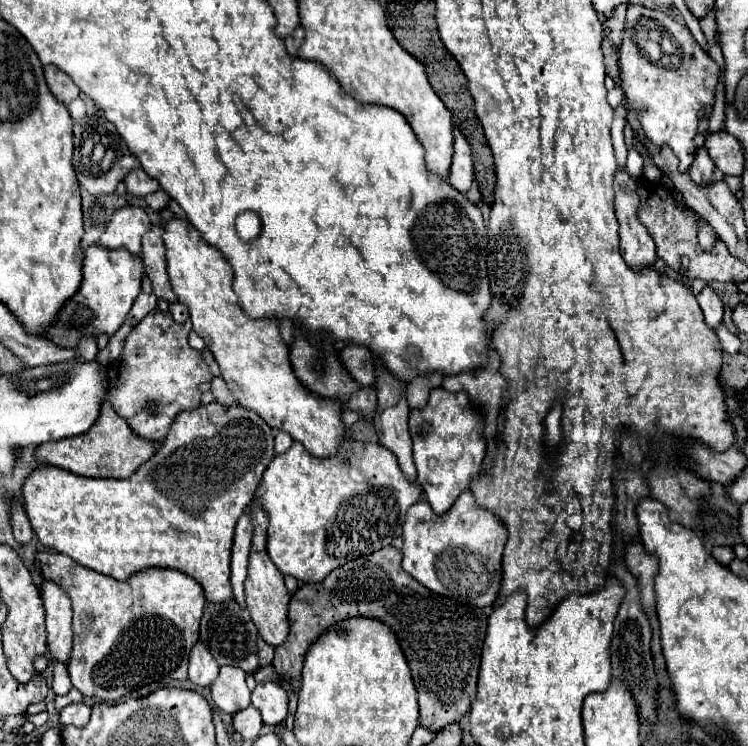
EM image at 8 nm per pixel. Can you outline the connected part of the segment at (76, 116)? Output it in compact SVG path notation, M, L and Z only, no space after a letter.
M83 98L73 100L67 108L69 108L69 114L71 114L71 118L73 118L75 122L81 120L81 118L85 118L85 102L83 102Z

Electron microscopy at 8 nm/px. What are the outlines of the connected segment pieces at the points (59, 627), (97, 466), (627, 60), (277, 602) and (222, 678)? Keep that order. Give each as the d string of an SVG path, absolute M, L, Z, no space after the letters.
M41 580L41 598L47 612L47 644L53 660L67 664L73 648L71 630L71 600L51 580Z
M105 400L97 424L87 434L73 436L73 438L63 438L63 440L55 440L55 442L51 440L47 444L41 444L41 446L37 446L35 456L43 464L59 466L59 468L69 470L69 472L79 474L79 476L127 478L137 470L137 466L145 464L145 460L151 458L157 452L159 446L161 446L159 442L147 442L141 436L137 436L129 428L127 420L117 416L117 412Z
M645 6L627 8L627 26L621 42L623 90L631 106L639 108L647 138L659 146L669 144L681 162L681 172L687 172L695 158L693 138L699 122L711 116L719 72L717 62L695 42L685 24Z
M253 500L251 512L255 512L255 536L253 536L253 546L251 546L251 554L249 554L249 574L247 574L247 580L245 580L245 602L247 602L247 610L251 614L251 620L255 622L261 638L267 644L271 644L273 648L277 648L289 636L287 606L289 606L291 594L285 588L283 574L275 568L275 564L271 564L271 558L267 556L267 550L265 550L267 514L261 512L257 500Z
M221 668L217 680L211 684L211 696L221 712L235 714L251 704L251 690L245 684L245 672L241 668Z

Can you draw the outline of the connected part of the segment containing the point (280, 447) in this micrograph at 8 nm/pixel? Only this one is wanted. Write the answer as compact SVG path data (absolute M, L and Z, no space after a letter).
M277 430L277 434L275 434L275 450L277 450L277 454L287 452L291 448L291 444L293 444L293 438L287 432Z

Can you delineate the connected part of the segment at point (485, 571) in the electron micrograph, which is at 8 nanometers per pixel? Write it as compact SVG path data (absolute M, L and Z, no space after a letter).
M469 488L445 514L435 514L427 500L413 504L403 524L403 540L403 570L433 592L477 608L487 608L497 602L501 592L499 580L503 580L501 562L507 528L497 514L491 514L475 502Z

